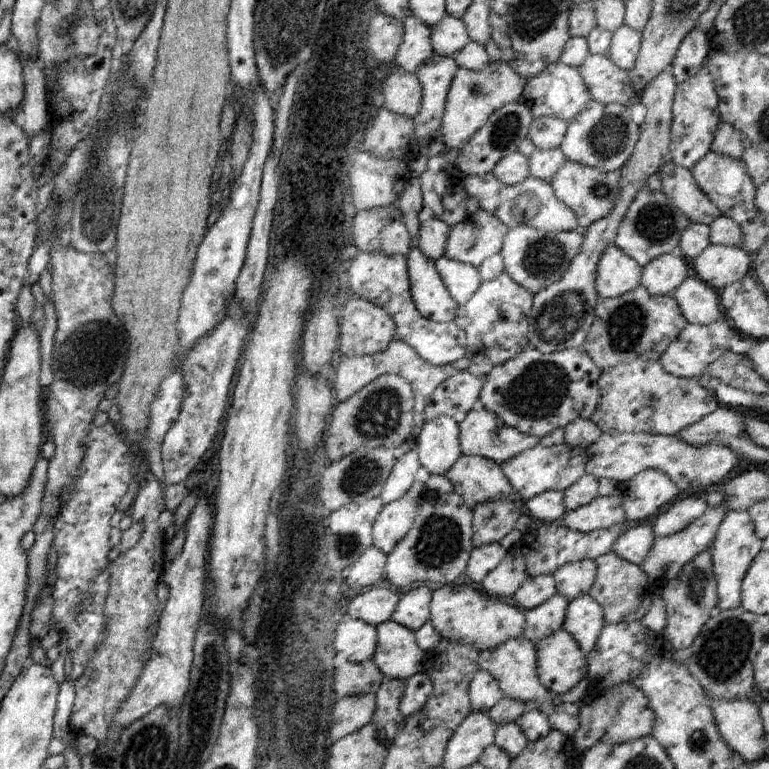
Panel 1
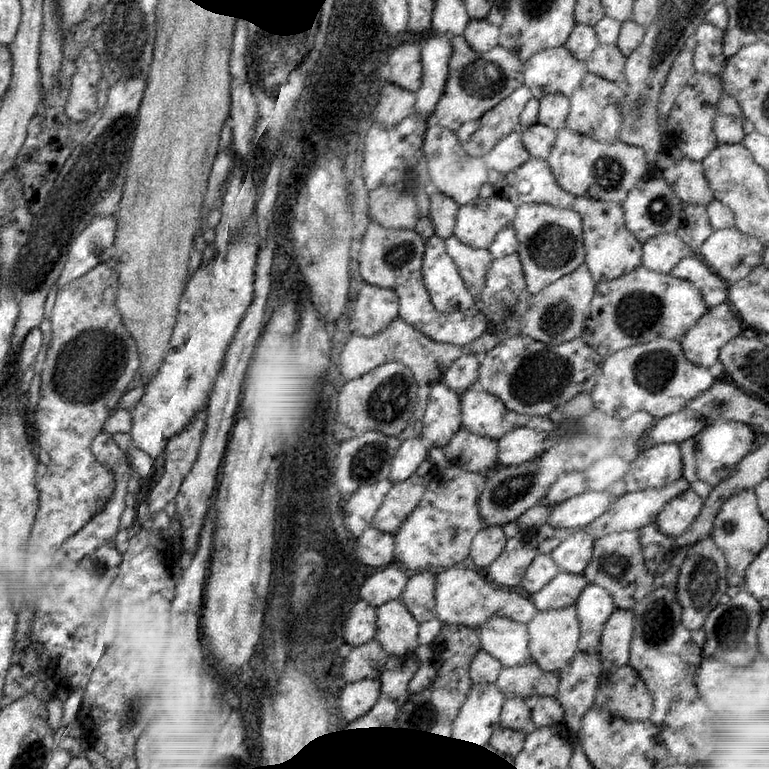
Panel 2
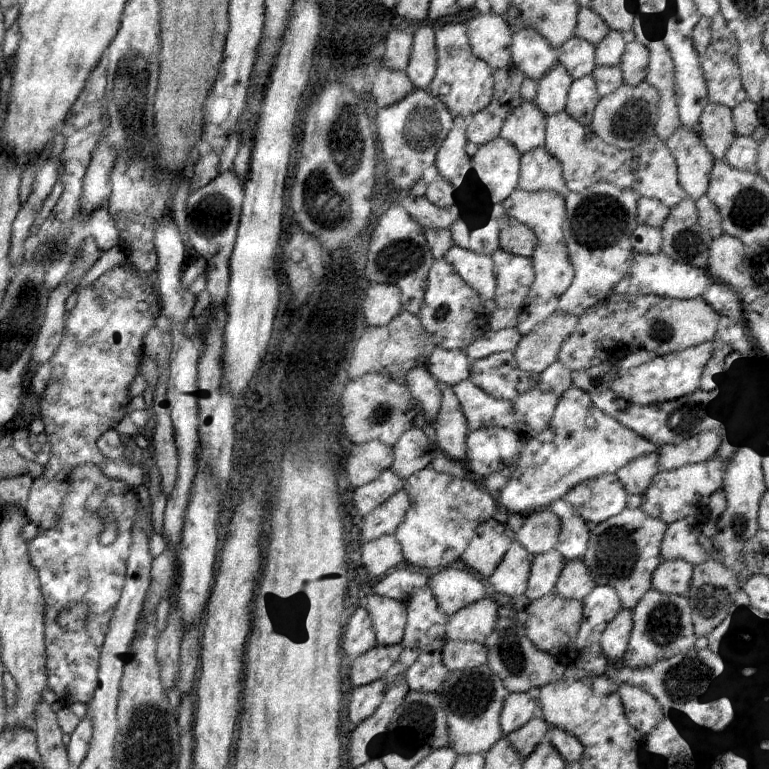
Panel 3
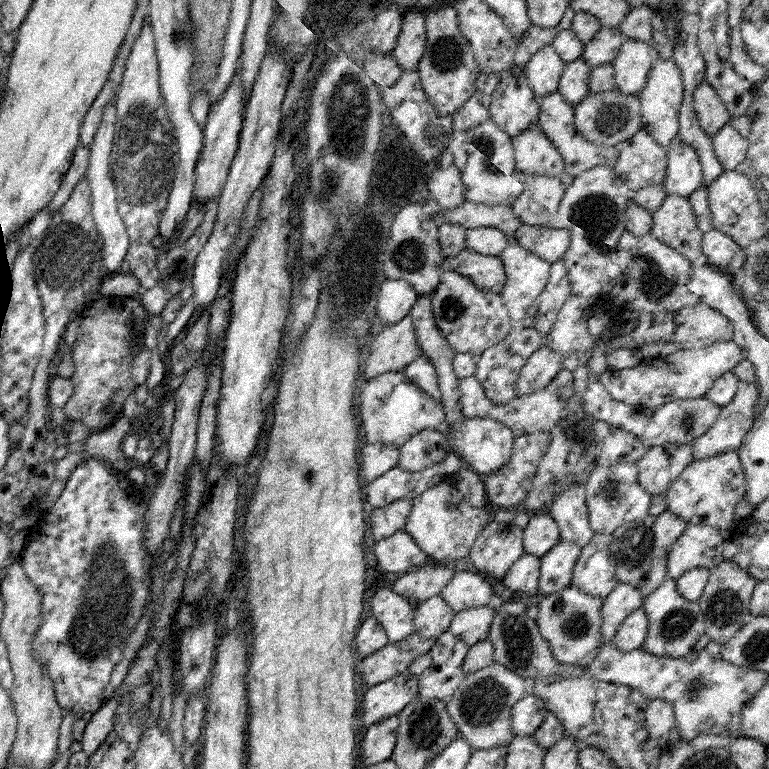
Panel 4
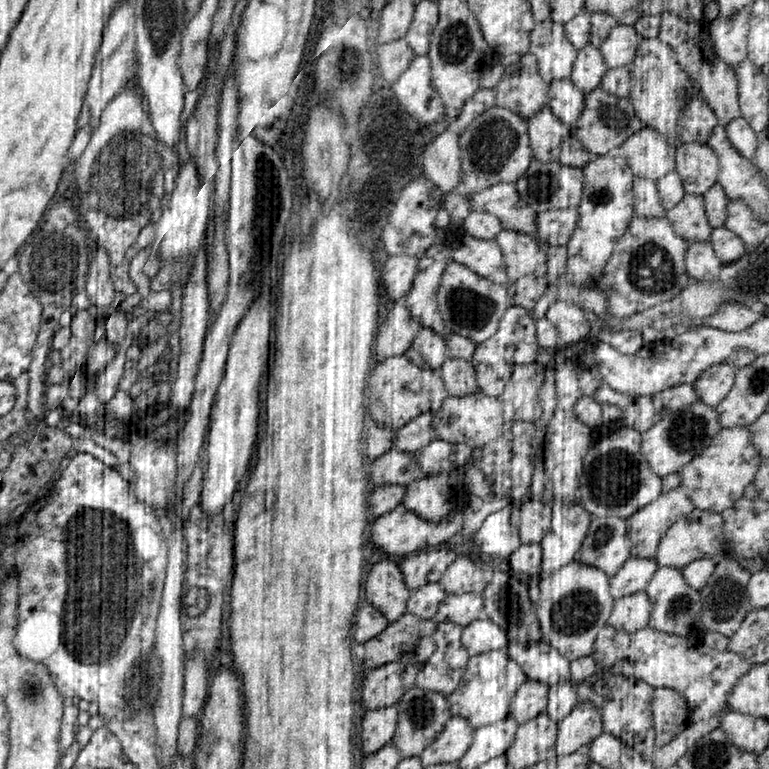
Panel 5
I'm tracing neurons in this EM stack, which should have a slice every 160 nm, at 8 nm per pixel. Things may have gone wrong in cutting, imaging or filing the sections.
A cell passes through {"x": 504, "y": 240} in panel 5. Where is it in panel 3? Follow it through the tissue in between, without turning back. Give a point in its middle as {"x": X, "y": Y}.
{"x": 514, "y": 274}

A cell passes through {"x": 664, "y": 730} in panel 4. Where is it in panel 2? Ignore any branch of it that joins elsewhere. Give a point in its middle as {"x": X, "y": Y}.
{"x": 622, "y": 693}

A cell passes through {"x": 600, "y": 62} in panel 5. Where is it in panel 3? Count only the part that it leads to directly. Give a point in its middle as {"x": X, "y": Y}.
{"x": 583, "y": 97}

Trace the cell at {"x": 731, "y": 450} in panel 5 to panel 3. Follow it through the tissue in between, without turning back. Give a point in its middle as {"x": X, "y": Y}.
{"x": 672, "y": 496}

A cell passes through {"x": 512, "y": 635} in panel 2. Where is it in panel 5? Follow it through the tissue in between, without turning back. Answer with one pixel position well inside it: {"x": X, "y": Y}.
{"x": 464, "y": 609}

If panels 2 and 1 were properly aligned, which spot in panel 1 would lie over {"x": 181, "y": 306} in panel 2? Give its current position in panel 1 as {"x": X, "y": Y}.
{"x": 185, "y": 294}

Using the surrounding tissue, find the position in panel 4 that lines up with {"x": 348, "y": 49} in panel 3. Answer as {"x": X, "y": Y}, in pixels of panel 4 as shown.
{"x": 340, "y": 44}

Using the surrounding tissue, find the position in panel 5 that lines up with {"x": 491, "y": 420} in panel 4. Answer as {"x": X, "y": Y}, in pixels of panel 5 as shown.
{"x": 489, "y": 408}

